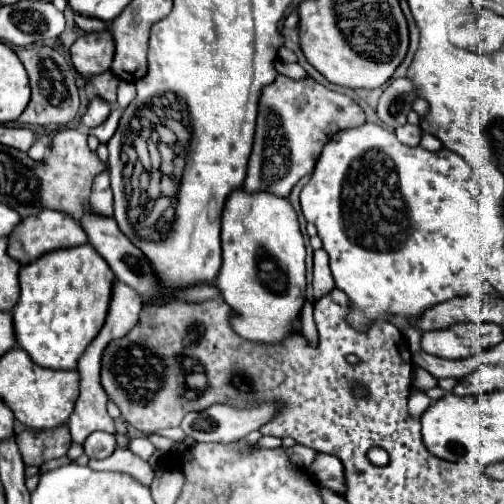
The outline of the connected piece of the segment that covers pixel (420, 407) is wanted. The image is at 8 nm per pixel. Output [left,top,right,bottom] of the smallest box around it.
[409,388,431,416]

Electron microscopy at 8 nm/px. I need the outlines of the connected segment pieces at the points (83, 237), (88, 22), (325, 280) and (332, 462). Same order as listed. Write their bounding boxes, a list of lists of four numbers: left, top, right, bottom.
[[7,210,87,266],[75,14,107,32],[313,250,335,300],[307,454,345,494]]

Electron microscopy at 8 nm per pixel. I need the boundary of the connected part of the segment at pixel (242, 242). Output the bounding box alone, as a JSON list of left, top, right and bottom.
[215,188,307,344]

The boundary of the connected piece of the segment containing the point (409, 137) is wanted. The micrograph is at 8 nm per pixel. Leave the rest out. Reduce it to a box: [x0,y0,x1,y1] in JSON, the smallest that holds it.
[395,124,421,146]

